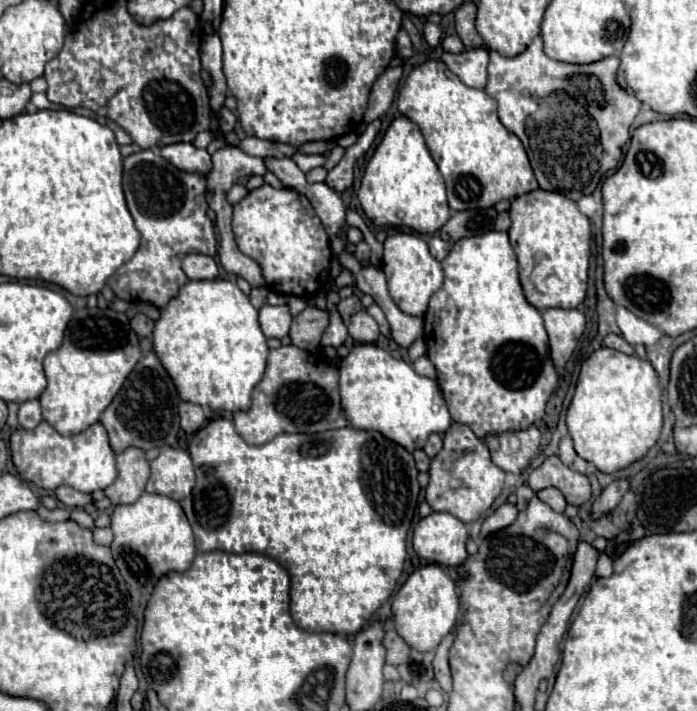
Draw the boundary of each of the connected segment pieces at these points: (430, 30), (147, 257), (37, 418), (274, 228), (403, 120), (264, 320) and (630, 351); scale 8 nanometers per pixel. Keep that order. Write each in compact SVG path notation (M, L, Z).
M427 22L423 29L423 37L429 46L437 47L441 41L442 32L438 25Z
M148 149L124 159L124 193L142 243L136 255L108 279L108 285L118 299L144 301L162 309L188 281L180 267L182 259L190 253L216 255L218 243L214 225L206 215L206 177L180 171Z
M30 399L30 401L24 401L20 405L20 411L18 411L18 421L24 429L36 429L42 421L42 407L40 407L40 401L38 399Z
M262 185L260 189L250 191L240 203L234 205L232 215L232 229L238 243L238 249L252 257L260 269L266 285L280 295L298 295L298 297L316 297L326 283L328 271L330 271L330 239L326 235L326 229L318 215L314 213L312 205L304 195L300 195L294 189L272 189L270 185Z
M396 117L366 165L358 201L374 225L406 225L418 233L436 233L448 219L446 185L430 157L424 137L408 117Z
M264 305L260 309L260 327L266 337L282 339L284 335L288 335L290 325L292 325L292 313L288 305L280 305L280 307Z
M606 335L602 345L610 347L610 349L616 349L616 351L622 351L626 355L634 355L634 347L630 343L626 343L624 337L620 337L620 335Z

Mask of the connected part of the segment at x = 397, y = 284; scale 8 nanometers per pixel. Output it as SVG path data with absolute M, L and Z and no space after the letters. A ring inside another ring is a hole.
M396 233L384 241L382 269L386 273L388 289L398 309L416 317L422 317L426 313L428 299L432 297L432 293L436 293L442 287L442 281L444 281L444 271L440 261L436 261L430 255L426 241L416 233Z

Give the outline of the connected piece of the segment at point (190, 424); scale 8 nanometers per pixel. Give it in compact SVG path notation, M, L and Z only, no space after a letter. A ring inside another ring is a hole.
M180 403L178 415L180 415L180 427L186 433L196 433L206 423L206 415L202 407L194 403Z

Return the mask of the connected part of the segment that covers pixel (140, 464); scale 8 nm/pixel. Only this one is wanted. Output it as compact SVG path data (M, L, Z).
M126 449L116 455L118 463L118 477L116 481L104 489L108 499L114 505L134 503L142 493L144 485L150 477L150 463L146 459L144 449Z

